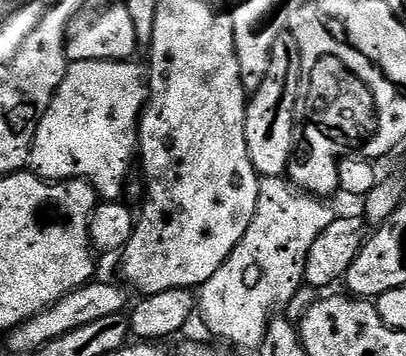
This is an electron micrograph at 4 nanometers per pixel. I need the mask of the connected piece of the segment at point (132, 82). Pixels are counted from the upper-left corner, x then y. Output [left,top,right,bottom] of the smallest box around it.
[30,62,146,202]

